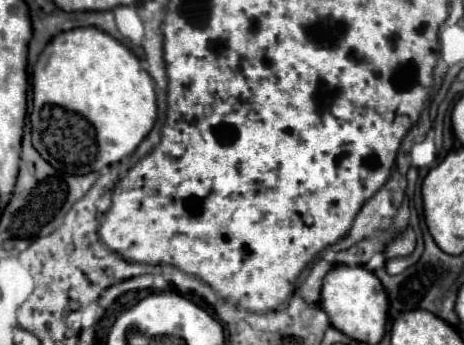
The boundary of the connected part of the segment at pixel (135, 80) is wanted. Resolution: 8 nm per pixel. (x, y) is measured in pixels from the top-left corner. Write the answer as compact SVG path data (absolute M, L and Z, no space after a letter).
M78 27L58 33L34 65L34 109L30 113L32 145L62 173L84 175L100 171L132 155L154 127L156 113L156 91L150 73L142 69L140 59L128 47L96 27Z

